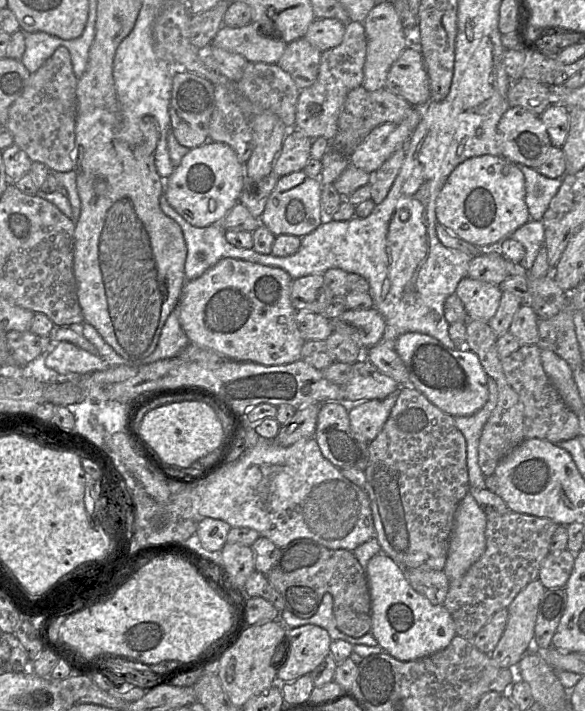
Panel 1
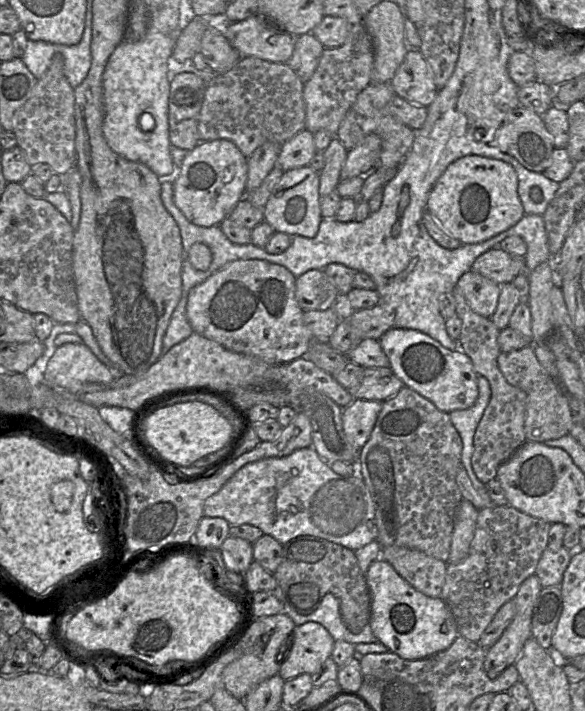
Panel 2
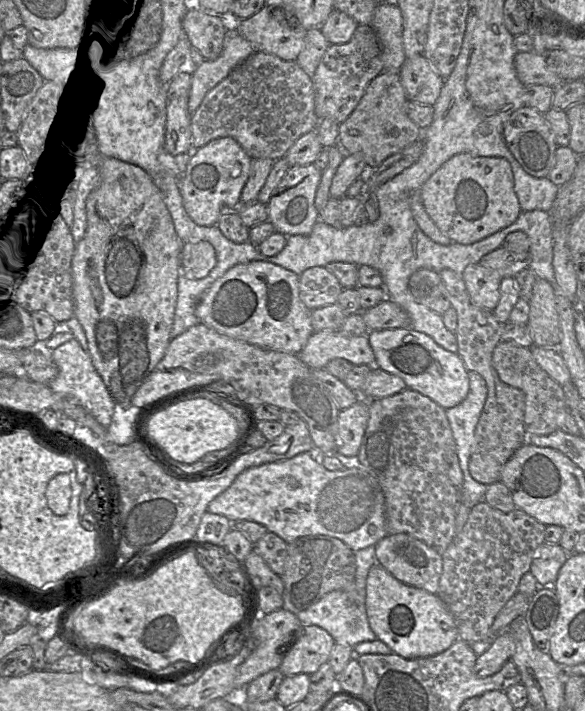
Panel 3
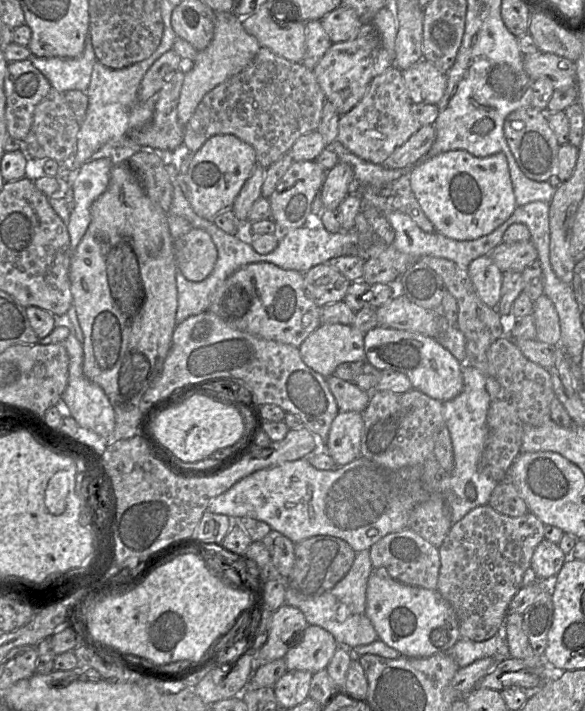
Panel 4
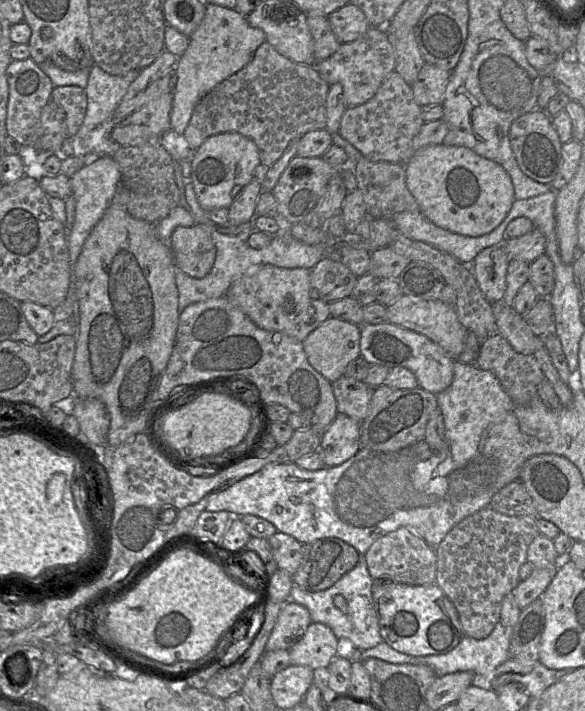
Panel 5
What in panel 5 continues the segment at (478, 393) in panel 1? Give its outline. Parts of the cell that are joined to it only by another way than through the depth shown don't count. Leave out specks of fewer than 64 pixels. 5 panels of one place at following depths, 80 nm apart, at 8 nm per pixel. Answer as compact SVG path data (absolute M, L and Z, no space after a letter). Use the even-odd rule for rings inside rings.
M389 322L361 325L360 355L369 364L407 368L415 375L419 387L434 395L443 392L452 384L454 360L457 360L428 337Z

